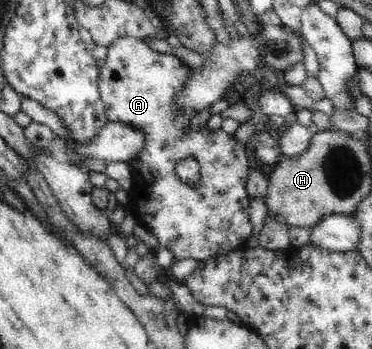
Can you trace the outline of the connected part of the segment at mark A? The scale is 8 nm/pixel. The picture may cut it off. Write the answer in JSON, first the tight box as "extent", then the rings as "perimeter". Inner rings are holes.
{"extent":[99,36,252,259],"perimeter":[[[132,36],[116,38],[108,47],[104,67],[99,69],[99,93],[106,109],[108,122],[132,126],[134,130],[144,130],[146,139],[136,157],[127,161],[135,183],[133,213],[142,226],[147,227],[160,246],[168,248],[179,259],[218,257],[219,253],[232,251],[238,246],[251,242],[252,223],[250,222],[251,198],[247,193],[247,181],[252,161],[248,145],[240,143],[233,135],[224,131],[209,131],[207,125],[191,129],[190,121],[197,113],[177,111],[175,98],[193,75],[194,67],[186,65],[182,59],[170,53],[161,53],[148,47],[144,41]],[[193,157],[200,164],[200,184],[192,187],[180,182],[176,174],[176,163],[180,159]]]}

